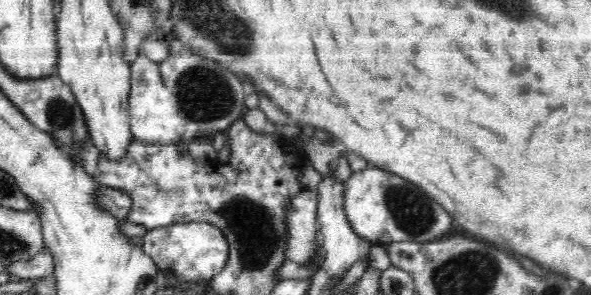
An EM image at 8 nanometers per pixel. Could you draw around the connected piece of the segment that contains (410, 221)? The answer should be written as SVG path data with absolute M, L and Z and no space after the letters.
M369 165L358 172L351 172L344 182L344 216L355 235L359 236L360 239L369 241L371 244L409 239L426 242L431 240L433 236L441 236L451 225L449 213L439 203L435 203L419 185L415 185L413 181L409 181L409 179L399 176L398 173L387 170L383 166Z

